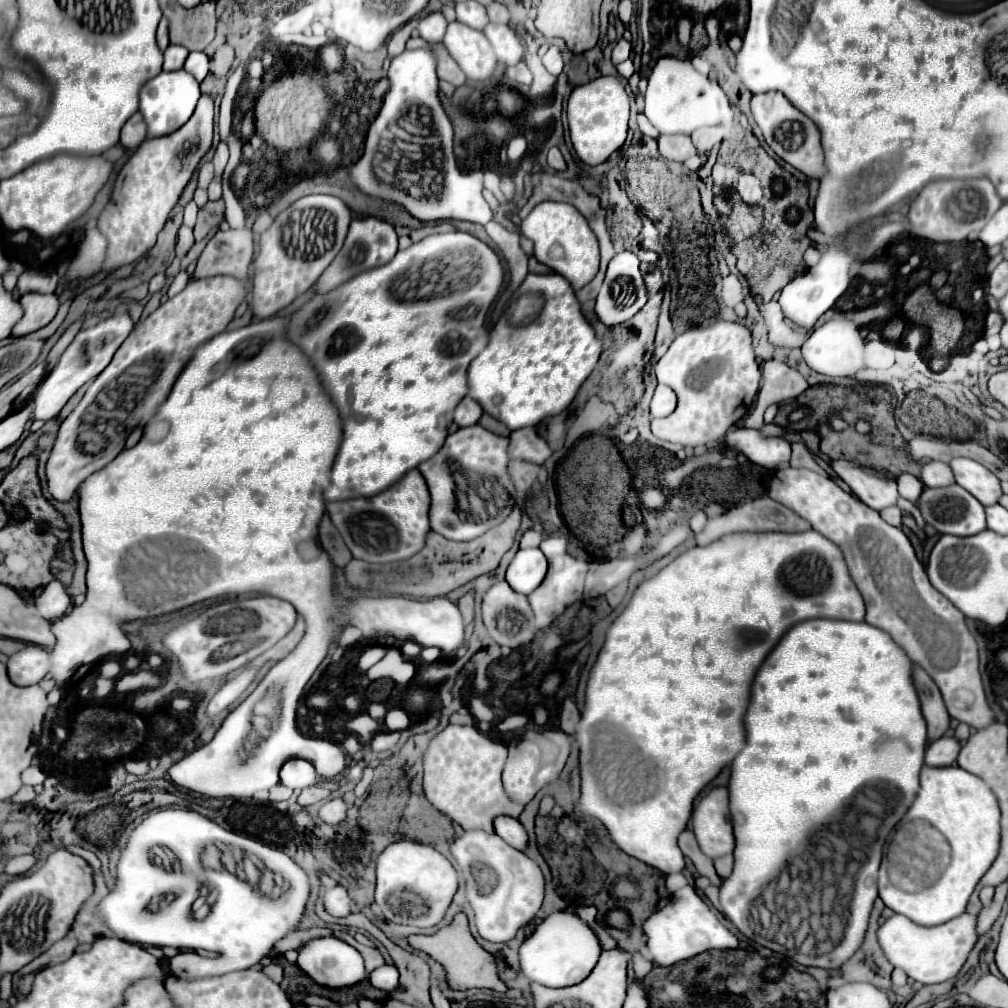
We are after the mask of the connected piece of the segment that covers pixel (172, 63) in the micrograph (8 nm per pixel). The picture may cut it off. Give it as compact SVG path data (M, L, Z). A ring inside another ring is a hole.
M168 45L168 49L164 51L164 65L162 65L162 69L164 71L182 69L186 57L188 57L188 49L184 49L180 45Z

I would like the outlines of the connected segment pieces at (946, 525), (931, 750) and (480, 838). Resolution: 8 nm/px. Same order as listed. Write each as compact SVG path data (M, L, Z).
M960 485L924 489L918 503L926 523L940 533L976 535L986 529L984 507Z
M942 737L928 745L926 749L926 763L932 767L948 767L956 765L958 753L960 753L960 743L954 737Z
M464 831L452 841L450 851L456 869L466 881L466 895L476 913L478 933L496 943L514 939L518 929L526 927L542 907L546 879L540 867L502 837L484 831Z

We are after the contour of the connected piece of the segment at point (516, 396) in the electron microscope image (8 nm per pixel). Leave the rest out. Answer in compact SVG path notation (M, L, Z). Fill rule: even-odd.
M528 273L520 287L524 287L524 293L542 293L544 305L538 295L516 299L510 309L510 321L520 327L496 325L488 345L468 369L468 395L476 399L488 415L508 425L510 431L536 425L544 417L564 411L574 401L580 385L592 373L602 353L602 343L584 319L574 289L564 277L556 273ZM540 305L542 317L534 319ZM532 319L532 325L522 325Z

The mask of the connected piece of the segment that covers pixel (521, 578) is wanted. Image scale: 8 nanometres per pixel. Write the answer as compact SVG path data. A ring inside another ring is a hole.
M520 549L506 571L508 585L518 593L532 593L546 577L548 561L540 549Z

